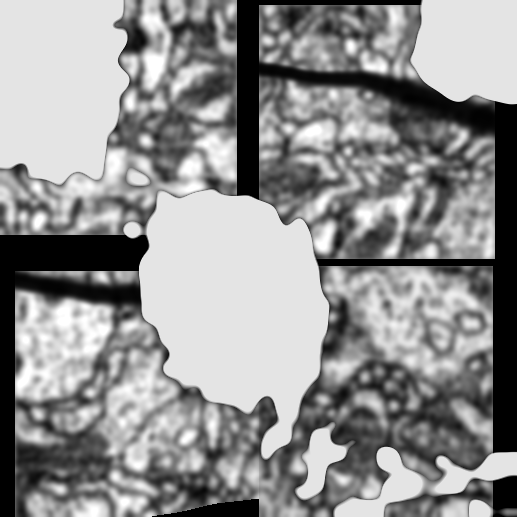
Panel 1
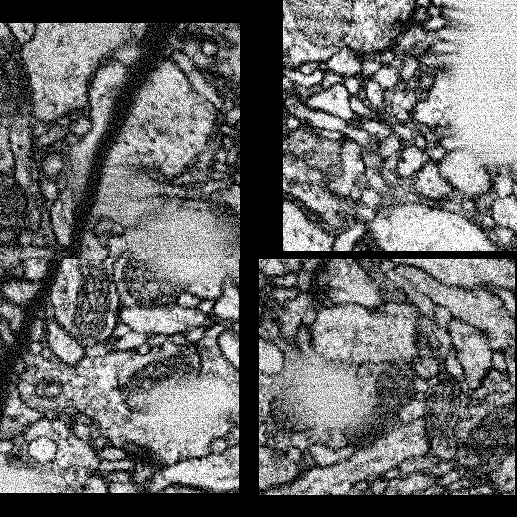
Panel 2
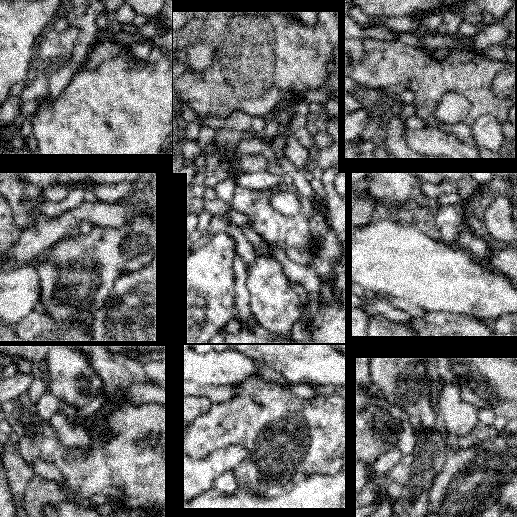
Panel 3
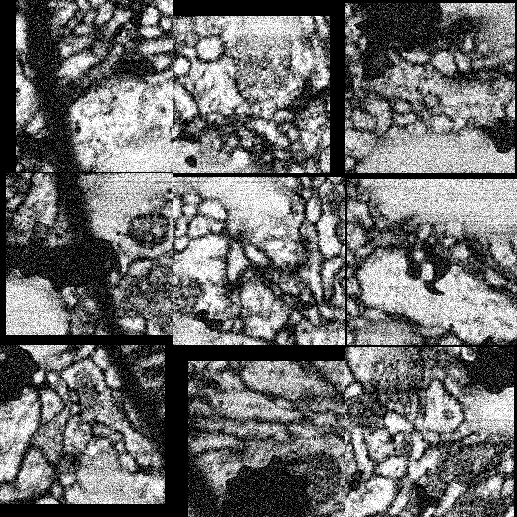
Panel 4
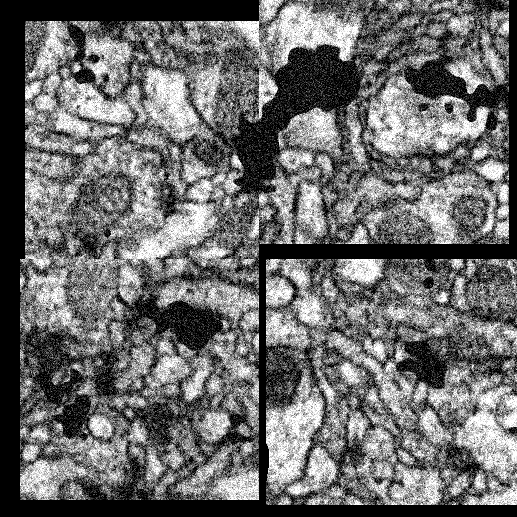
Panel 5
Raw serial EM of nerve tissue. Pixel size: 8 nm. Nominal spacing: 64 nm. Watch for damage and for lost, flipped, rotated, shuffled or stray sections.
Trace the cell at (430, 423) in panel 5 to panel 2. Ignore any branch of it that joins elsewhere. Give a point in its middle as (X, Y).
(68, 351)

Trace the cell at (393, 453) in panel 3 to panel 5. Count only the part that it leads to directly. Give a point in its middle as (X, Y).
(201, 193)

